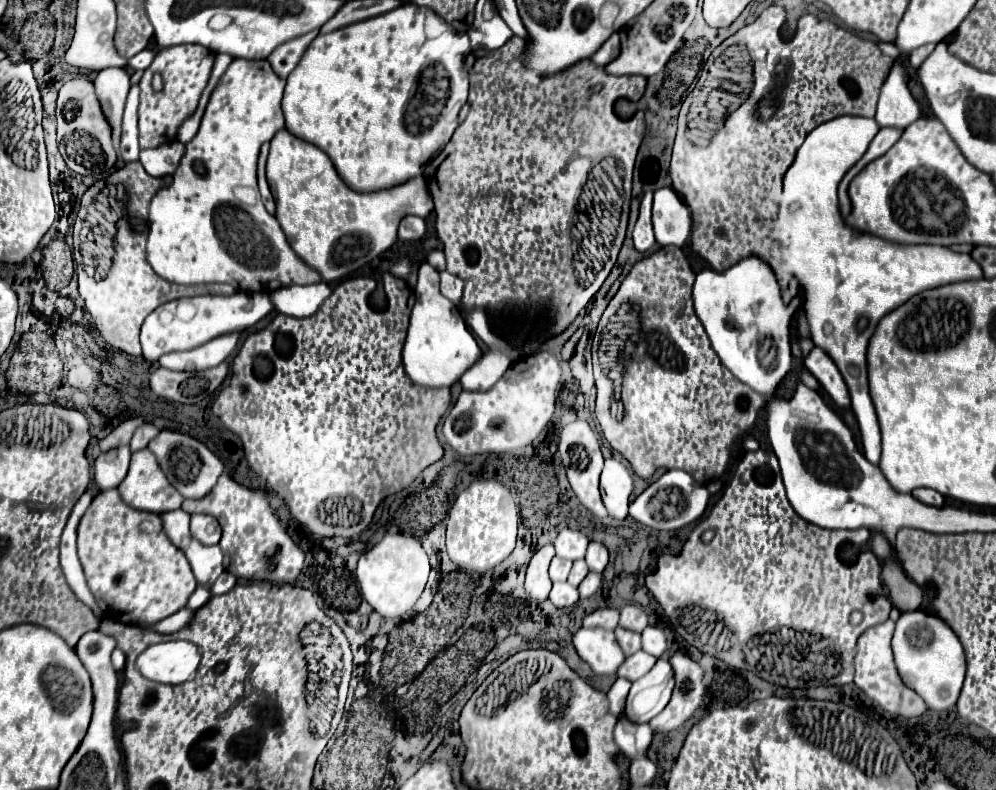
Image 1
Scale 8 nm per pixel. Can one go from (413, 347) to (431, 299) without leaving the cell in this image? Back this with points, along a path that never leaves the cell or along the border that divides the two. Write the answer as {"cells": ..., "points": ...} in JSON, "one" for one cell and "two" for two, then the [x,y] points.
{"cells":"one","points":[[421,323]]}

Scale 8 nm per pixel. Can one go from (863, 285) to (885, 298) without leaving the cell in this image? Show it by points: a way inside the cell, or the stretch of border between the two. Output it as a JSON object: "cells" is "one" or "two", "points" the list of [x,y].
{"cells":"one","points":[[874,293]]}

